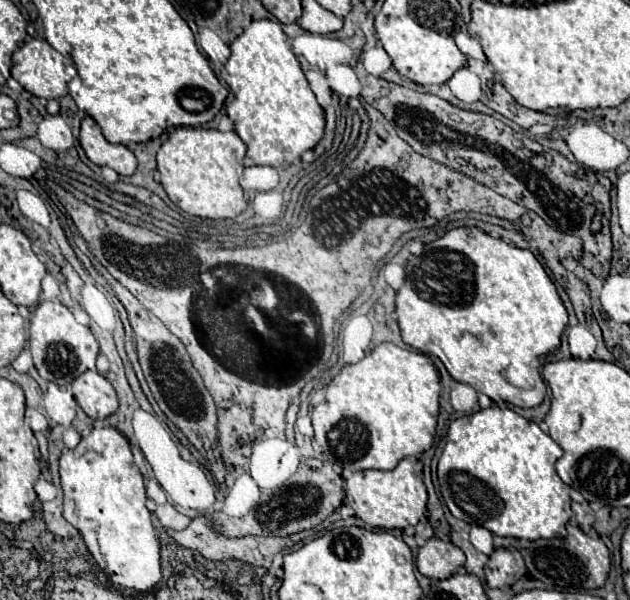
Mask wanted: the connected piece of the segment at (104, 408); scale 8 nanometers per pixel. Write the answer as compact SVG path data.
M85 371L73 381L73 395L91 419L105 419L119 407L113 385L97 371Z

